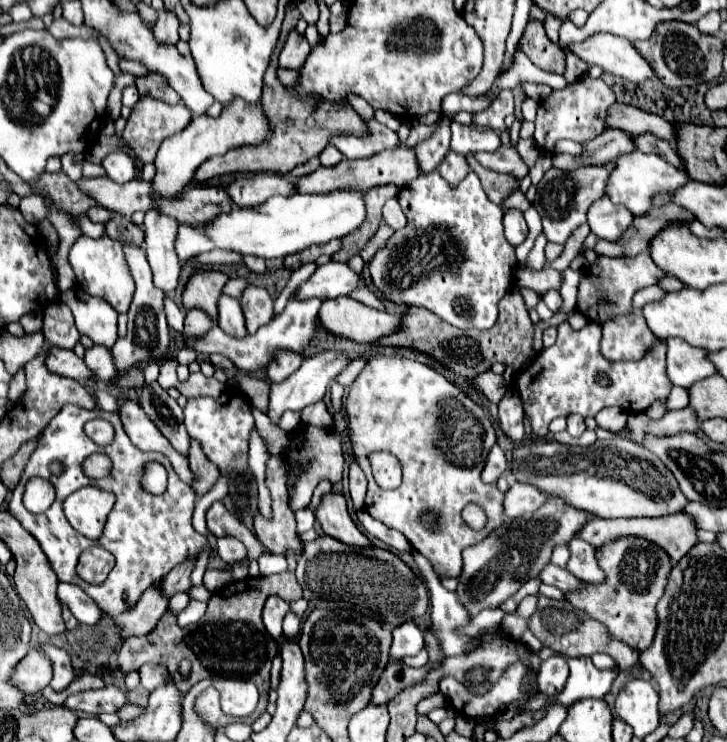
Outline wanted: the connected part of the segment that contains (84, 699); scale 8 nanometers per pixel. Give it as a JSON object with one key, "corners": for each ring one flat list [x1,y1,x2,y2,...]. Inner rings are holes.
{"corners":[[102,687,70,695,64,707,72,711,84,711,90,715,100,715,100,713,116,713,124,703,126,697,118,687]]}

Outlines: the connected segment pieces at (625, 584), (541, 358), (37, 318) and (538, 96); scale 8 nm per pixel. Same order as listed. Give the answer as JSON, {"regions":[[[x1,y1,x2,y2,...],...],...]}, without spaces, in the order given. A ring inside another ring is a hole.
{"regions":[[[618,537,598,547,596,559,606,573,606,579,598,585,584,583,580,591,564,593,566,601,584,611,590,619,600,621,614,639,628,643,634,651,648,649,658,627,656,603,664,595,672,571,668,553,642,537]],[[568,323,558,325,558,339,552,347,542,349,536,355,536,363,530,363,526,369,518,373,514,383,522,403,524,415,530,421,530,429,534,435,544,437,548,433,548,423,568,411,578,413,582,417,594,417,604,407,624,407,624,411,646,411,654,401,666,399,670,395,672,383,666,375,666,343,660,341,644,359,640,361,624,361,624,363,608,363,600,355,600,335,602,327,596,323,588,323,584,329,574,331],[598,375,604,375,610,383,600,385],[520,379,532,379,528,385,520,385]],[[30,313,20,317,20,325,24,327,26,333,36,333,42,329,42,315,40,313]],[[522,83,522,89,536,103,542,103,552,93,552,89,548,85,540,85,540,83]]]}

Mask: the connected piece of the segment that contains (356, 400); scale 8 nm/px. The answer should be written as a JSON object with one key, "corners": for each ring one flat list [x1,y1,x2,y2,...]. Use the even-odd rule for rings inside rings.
{"corners":[[374,357,366,363,366,367,352,383,346,401,346,413,348,429,352,431,352,449,368,479,366,511,390,529,400,531,416,551,420,551,432,561,434,571,440,577,458,577,462,565,462,549,480,543,484,535,488,535,488,531,500,527,504,517,504,493,500,493,496,485,486,485,480,477,486,465,486,457,492,445,496,443,496,431,482,407,478,407,464,391,460,391,456,385,452,385,446,377,442,377,428,365,404,357],[372,451,390,451,398,457,404,471,402,485,398,489,384,491,376,485,368,463,368,453],[468,503,474,503,484,509,488,523,482,531,470,529,462,519,462,509],[426,511,436,517,436,523,432,527,426,527,422,523,422,515]]}

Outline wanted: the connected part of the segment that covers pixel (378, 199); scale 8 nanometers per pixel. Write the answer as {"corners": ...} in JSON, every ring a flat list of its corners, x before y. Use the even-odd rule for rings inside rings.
{"corners":[[382,185,382,187,374,187,366,193,366,223,360,227,360,231,356,231,352,237,356,237,356,243,364,243,374,237,374,233,378,231,378,225,382,221,382,207,390,197,398,195,398,187,396,185]]}

